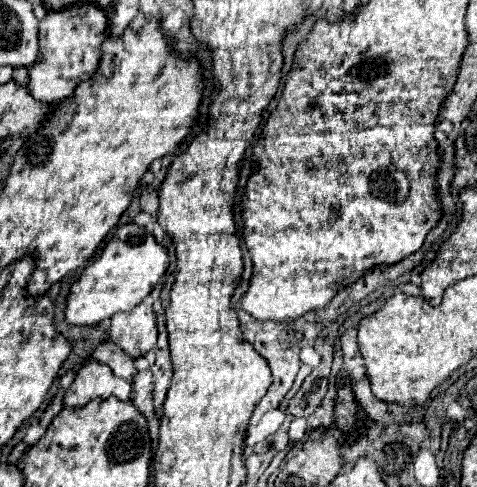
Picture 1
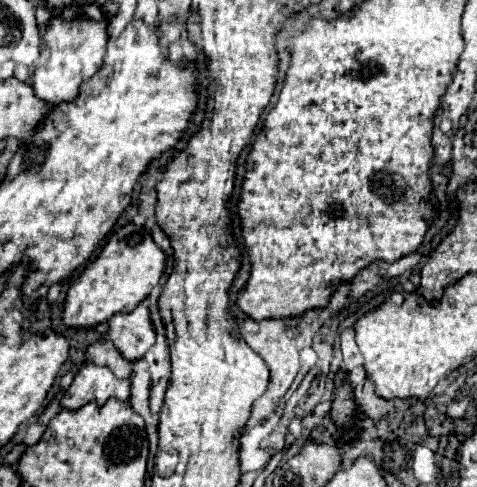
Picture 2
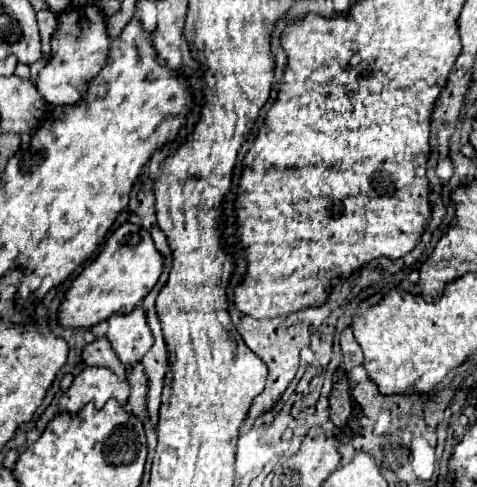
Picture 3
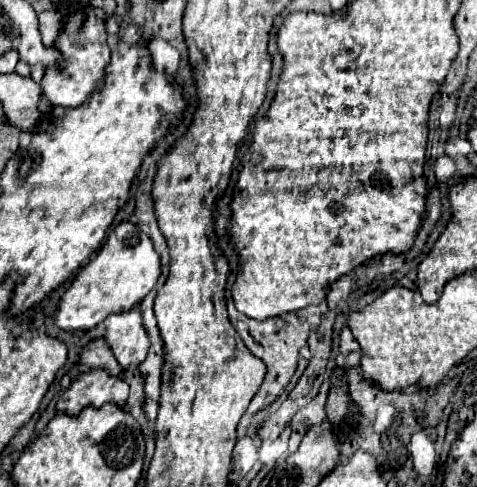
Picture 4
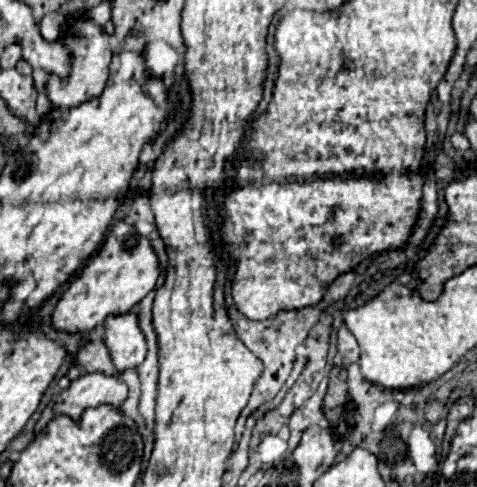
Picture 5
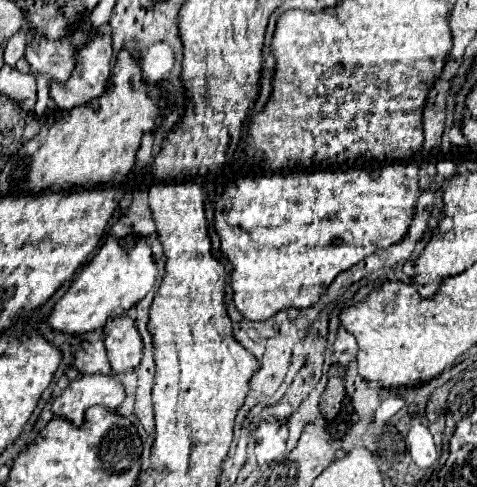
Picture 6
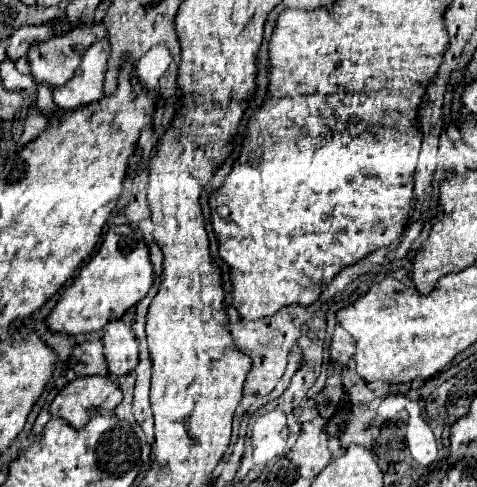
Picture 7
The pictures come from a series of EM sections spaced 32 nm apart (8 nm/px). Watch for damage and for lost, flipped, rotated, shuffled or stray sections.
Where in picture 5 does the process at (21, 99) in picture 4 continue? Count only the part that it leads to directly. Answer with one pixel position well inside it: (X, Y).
(19, 91)

